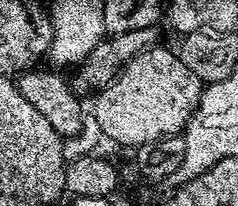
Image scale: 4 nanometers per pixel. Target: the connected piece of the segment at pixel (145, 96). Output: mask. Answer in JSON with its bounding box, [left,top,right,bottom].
[95,47,201,147]

